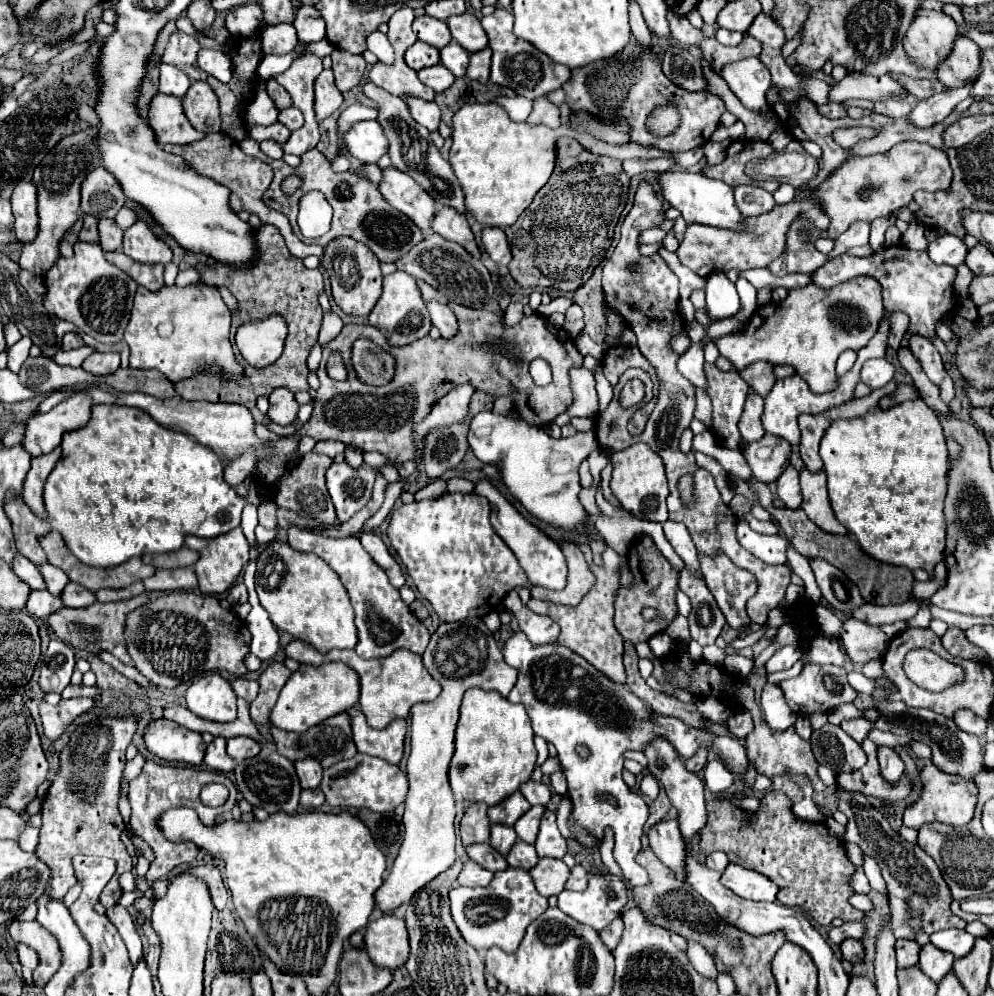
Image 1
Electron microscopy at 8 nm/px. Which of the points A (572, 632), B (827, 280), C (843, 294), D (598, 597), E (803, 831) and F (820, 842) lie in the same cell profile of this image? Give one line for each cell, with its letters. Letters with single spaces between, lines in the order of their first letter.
A D
B
C
E F

